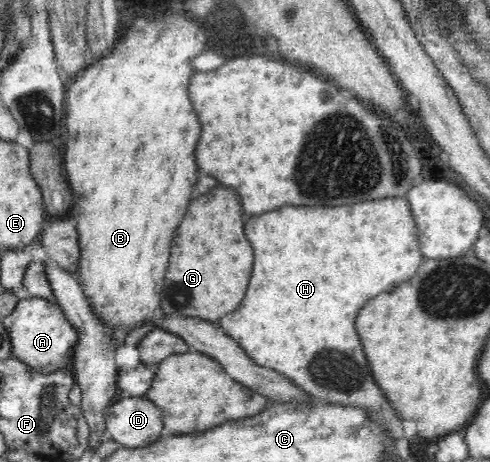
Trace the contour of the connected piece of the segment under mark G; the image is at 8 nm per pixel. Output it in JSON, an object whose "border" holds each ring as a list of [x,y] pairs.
{"border":[[[216,186],[208,194],[190,202],[172,242],[170,266],[160,302],[161,316],[155,322],[166,315],[182,314],[186,318],[200,318],[212,323],[238,308],[246,294],[254,262],[242,218],[240,198],[230,188]]]}

